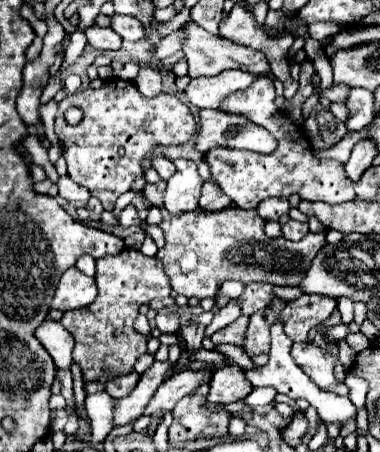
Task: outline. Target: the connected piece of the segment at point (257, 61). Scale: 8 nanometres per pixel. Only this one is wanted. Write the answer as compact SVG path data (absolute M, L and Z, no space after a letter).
M188 20L184 24L184 40L182 40L182 52L188 58L188 74L190 78L200 78L200 76L216 76L224 70L242 70L242 72L250 72L250 74L258 74L258 76L270 76L274 78L270 64L266 56L258 50L234 44L230 40L218 38L216 34L206 32L204 28L200 28L196 22Z

